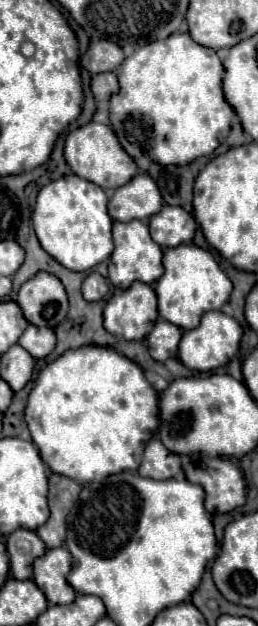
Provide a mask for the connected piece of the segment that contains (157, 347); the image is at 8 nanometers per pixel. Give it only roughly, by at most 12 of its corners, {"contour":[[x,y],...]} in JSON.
{"contour":[[159,319],[147,337],[155,361],[177,357],[181,329]]}

